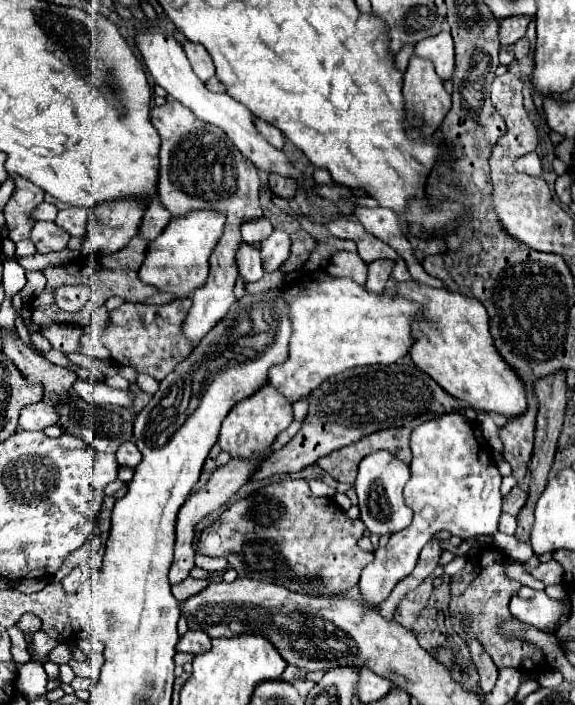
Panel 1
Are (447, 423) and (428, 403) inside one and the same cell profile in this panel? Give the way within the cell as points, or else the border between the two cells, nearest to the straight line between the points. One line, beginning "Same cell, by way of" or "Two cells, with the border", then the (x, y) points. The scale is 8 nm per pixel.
Two cells, with the border (411, 429), (431, 420), (433, 417), (457, 412)

